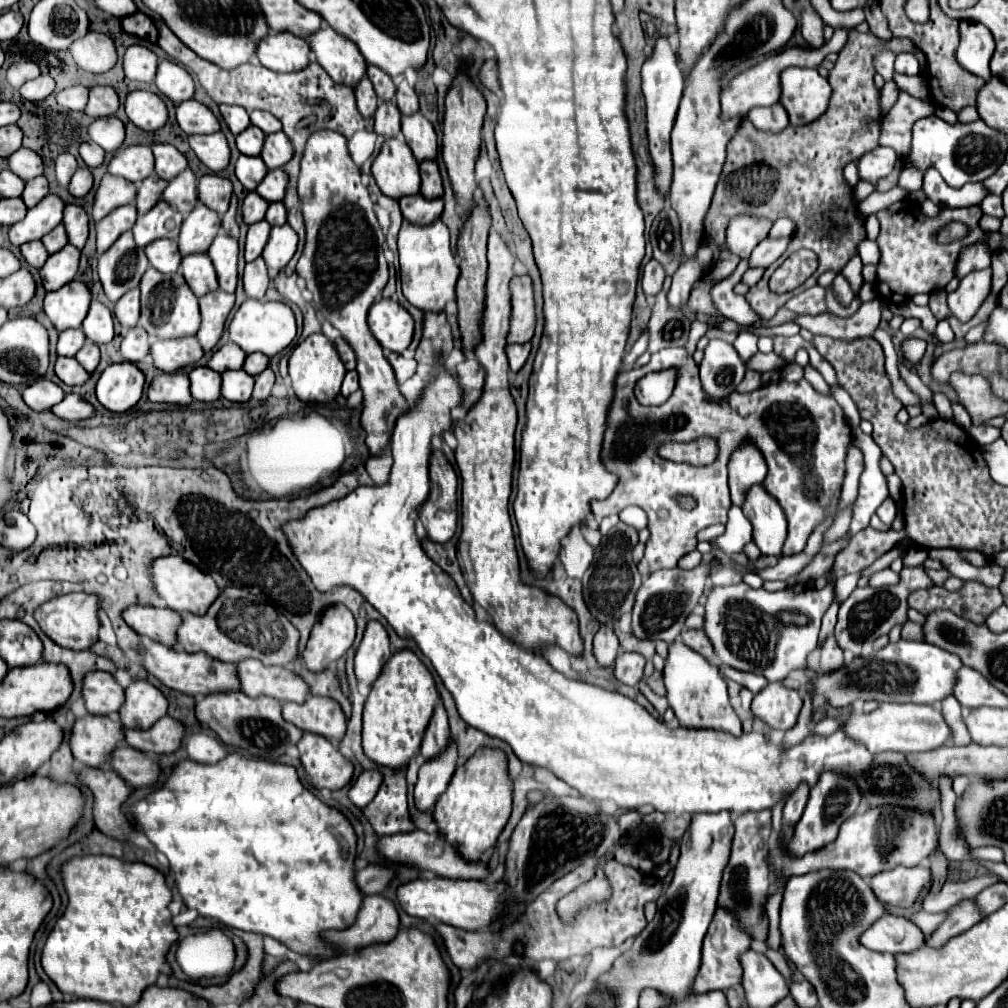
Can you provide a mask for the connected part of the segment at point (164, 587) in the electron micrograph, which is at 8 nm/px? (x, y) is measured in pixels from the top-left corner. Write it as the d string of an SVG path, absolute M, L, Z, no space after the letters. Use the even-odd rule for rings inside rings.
M163 556L157 558L151 566L151 578L157 586L159 596L165 600L165 604L175 612L191 612L191 614L205 614L209 610L209 604L219 596L219 586L209 574L203 574L199 568L195 568L191 562L187 562L181 556Z

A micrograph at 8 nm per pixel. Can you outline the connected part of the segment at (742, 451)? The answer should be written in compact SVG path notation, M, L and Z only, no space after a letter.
M741 444L737 452L729 458L729 488L731 502L741 506L745 500L745 492L753 484L761 484L767 474L765 458L755 444Z

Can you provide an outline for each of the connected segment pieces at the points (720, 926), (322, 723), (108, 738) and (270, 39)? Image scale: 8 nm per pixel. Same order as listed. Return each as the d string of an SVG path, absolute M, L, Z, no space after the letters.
M717 908L713 922L707 930L707 936L703 940L703 960L701 960L697 978L691 986L691 992L703 994L709 990L725 990L725 988L739 984L739 980L741 980L739 958L743 952L749 950L749 946L751 946L751 940L749 940L749 936L745 936L745 932L741 932L741 928L737 928L737 920L733 920L733 916L729 916L729 912L725 912L725 908Z
M309 696L303 704L283 702L283 716L297 728L321 734L333 744L341 742L341 736L345 736L347 718L333 698Z
M87 714L75 722L69 746L79 762L99 768L121 742L125 742L125 728L121 722L115 722L109 716Z
M291 32L269 34L257 46L257 58L273 72L297 72L309 66L309 42Z

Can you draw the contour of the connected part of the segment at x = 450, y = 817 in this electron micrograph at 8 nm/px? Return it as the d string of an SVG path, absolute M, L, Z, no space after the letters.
M481 748L473 760L457 766L449 788L439 796L433 818L439 824L439 830L445 834L449 842L457 846L457 850L469 860L481 860L485 852L489 852L499 834L503 832L509 816L511 816L511 800L513 800L513 780L507 772L507 756L505 752L493 752L493 748Z

